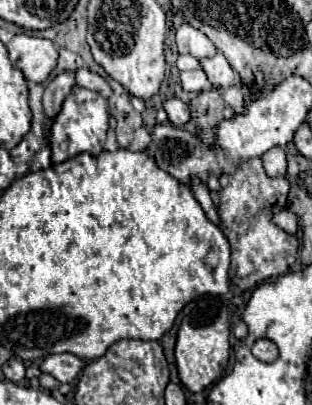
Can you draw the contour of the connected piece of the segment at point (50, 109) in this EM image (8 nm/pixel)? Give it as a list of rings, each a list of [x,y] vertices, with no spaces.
[[[63,71],[59,73],[55,79],[49,81],[49,85],[45,87],[45,93],[43,93],[43,107],[45,107],[45,115],[47,115],[47,131],[49,131],[49,125],[51,125],[51,119],[59,113],[61,109],[61,103],[63,99],[67,97],[69,89],[75,85],[75,71]]]

